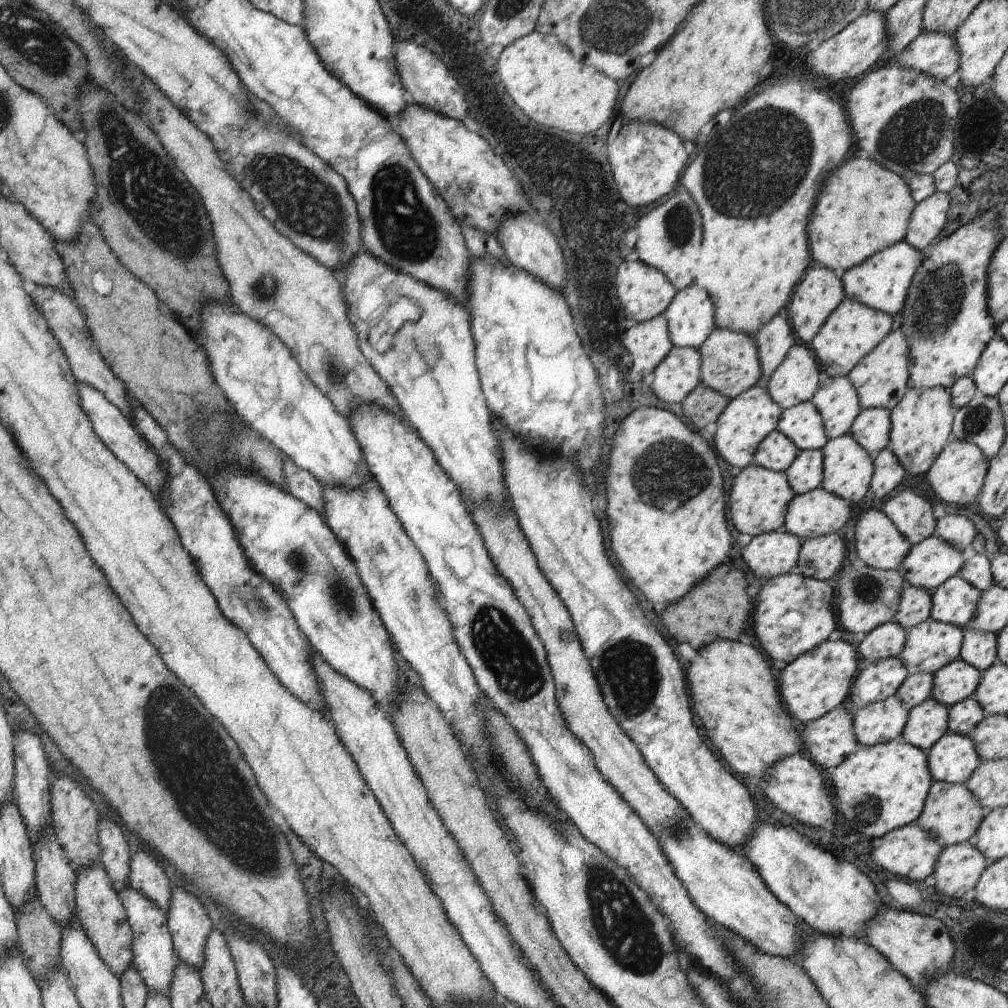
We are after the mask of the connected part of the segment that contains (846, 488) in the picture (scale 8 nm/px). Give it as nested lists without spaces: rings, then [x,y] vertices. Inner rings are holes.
[[[850,434],[830,439],[821,451],[824,455],[824,480],[821,484],[823,489],[851,502],[860,502],[866,496],[866,492],[871,489],[869,486],[874,472],[873,456],[862,448]]]

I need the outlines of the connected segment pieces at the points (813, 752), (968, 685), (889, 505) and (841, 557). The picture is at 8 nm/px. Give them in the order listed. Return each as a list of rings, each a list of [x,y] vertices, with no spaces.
[[[832,709],[819,719],[807,722],[801,737],[804,753],[823,768],[837,767],[860,746],[853,731],[853,714],[846,709]]]
[[[956,659],[933,674],[930,697],[950,708],[972,697],[978,688],[981,672],[964,660]]]
[[[905,489],[888,498],[881,511],[911,545],[917,545],[935,534],[937,520],[932,515],[932,505],[912,490]]]
[[[837,533],[802,540],[798,562],[791,572],[795,575],[802,575],[821,581],[830,580],[843,567],[844,562],[847,561],[847,545],[845,539]]]

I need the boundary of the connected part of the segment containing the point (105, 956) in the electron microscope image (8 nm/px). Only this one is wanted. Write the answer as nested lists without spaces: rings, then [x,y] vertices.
[[[96,862],[92,867],[84,867],[80,873],[76,874],[76,918],[79,919],[83,931],[91,940],[98,956],[120,978],[132,966],[133,961],[133,936],[121,898],[114,890],[112,881],[108,878],[100,862]]]

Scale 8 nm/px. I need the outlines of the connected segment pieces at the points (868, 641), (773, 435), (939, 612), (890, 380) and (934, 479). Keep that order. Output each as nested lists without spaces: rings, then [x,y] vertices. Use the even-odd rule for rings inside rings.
[[[895,622],[876,627],[856,647],[857,654],[864,664],[878,659],[898,657],[905,645],[906,630]]]
[[[776,428],[759,444],[752,465],[773,471],[785,471],[800,453],[801,450]]]
[[[954,575],[931,592],[931,619],[963,627],[975,615],[981,590]]]
[[[900,329],[890,331],[886,338],[848,373],[847,377],[858,393],[862,408],[882,407],[892,410],[909,389],[909,366],[910,352],[907,338]]]
[[[951,439],[928,470],[927,478],[932,490],[944,502],[967,506],[979,497],[988,469],[989,459],[978,446],[968,441]]]

